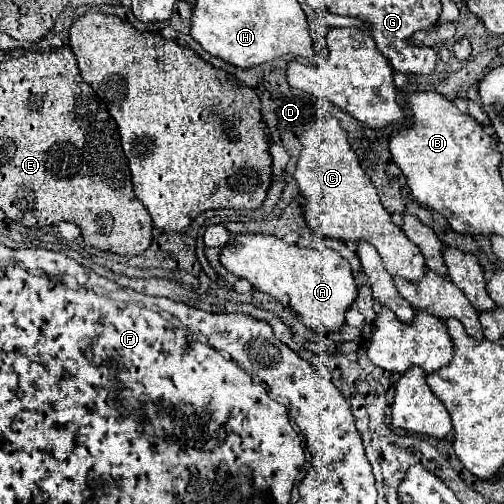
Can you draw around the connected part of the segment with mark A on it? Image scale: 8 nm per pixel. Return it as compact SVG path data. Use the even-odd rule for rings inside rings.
M240 234L232 236L228 246L222 248L220 262L234 276L248 280L256 290L294 310L298 320L316 332L338 332L344 326L346 310L358 298L358 286L348 260L326 246L300 248L296 244L286 244L276 236Z

